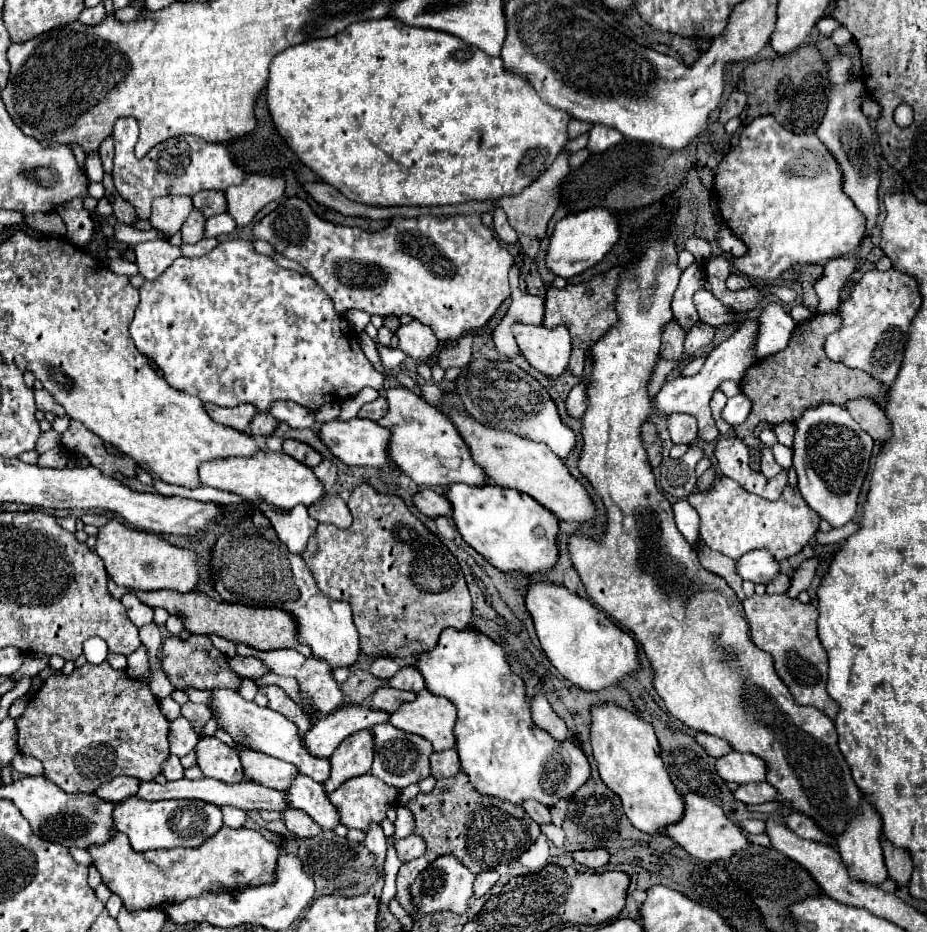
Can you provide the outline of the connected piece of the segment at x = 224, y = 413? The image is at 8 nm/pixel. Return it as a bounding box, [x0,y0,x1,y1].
[205,404,257,430]

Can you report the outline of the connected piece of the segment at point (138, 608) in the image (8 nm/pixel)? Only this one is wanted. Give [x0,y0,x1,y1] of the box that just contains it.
[121,592,153,626]

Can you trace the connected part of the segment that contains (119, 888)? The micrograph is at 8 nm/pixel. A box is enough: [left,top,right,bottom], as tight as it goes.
[89,826,277,910]

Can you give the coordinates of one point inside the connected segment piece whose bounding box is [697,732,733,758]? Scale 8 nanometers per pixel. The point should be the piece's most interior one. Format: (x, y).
(716, 747)

